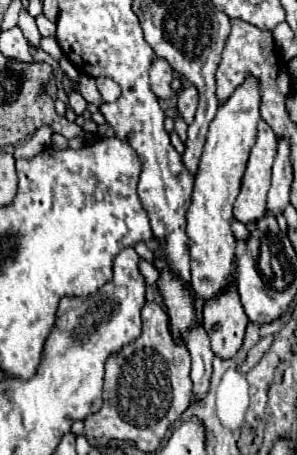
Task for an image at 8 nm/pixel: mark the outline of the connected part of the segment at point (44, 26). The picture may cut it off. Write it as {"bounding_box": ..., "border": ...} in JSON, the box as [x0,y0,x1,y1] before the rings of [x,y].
{"bounding_box":[35,16,56,37],"border":[[[39,16],[35,18],[37,27],[40,34],[43,37],[55,37],[56,36],[56,24],[49,21],[45,16]]]}

